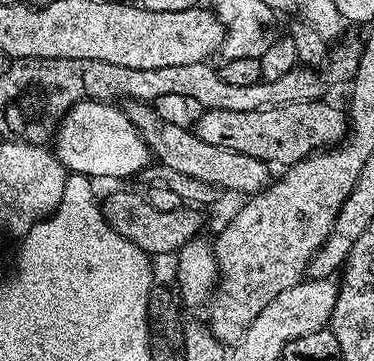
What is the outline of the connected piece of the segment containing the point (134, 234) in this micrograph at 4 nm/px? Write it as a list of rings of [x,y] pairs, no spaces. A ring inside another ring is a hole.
[[[114,190],[107,198],[101,199],[102,215],[108,224],[124,240],[136,244],[144,253],[157,256],[157,254],[177,255],[194,238],[203,233],[201,209],[191,208],[183,204],[178,210],[161,211],[154,208],[145,193],[137,194],[134,190]]]

